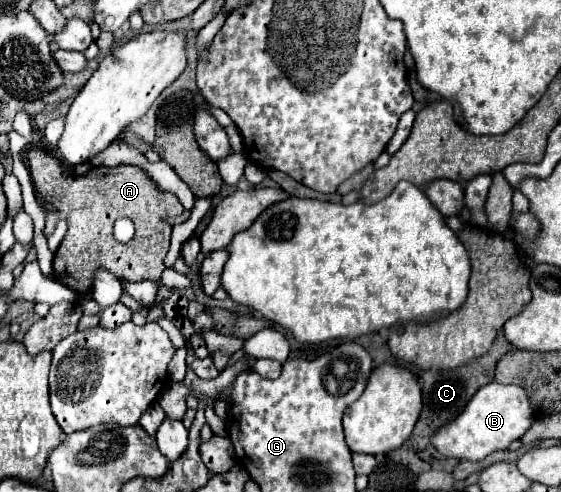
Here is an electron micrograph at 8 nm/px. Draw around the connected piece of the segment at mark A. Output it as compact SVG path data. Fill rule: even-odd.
M31 146L27 150L27 164L31 170L31 180L33 186L39 190L39 178L47 178L47 182L43 184L43 194L45 194L45 202L51 204L51 214L47 216L44 234L48 237L60 220L67 220L67 234L61 242L61 246L55 252L55 262L53 262L53 278L57 282L61 282L63 286L75 290L79 296L89 294L93 288L93 280L95 280L95 272L99 268L105 268L107 272L111 272L113 276L117 276L119 280L125 282L143 282L143 280L153 280L153 282L161 282L161 274L167 268L165 266L165 256L169 252L169 242L171 242L171 230L173 226L165 222L165 216L179 216L183 212L181 202L173 196L173 194L165 194L161 192L149 178L147 174L137 168L137 166L115 166L115 168L107 168L107 166L95 166L93 170L89 170L85 176L63 176L61 170L61 162L57 162L57 158L53 154L49 154L43 146ZM119 218L131 218L135 224L135 236L127 242L121 244L113 238L113 224Z

